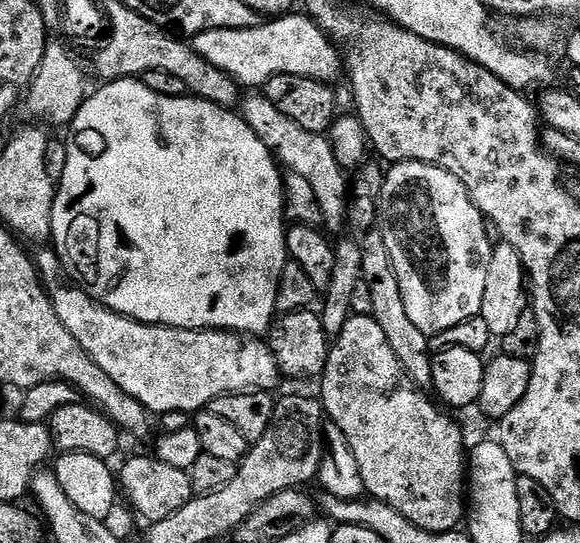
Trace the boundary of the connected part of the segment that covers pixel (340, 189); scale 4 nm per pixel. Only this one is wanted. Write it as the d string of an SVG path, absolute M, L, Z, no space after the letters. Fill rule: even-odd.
M249 93L240 100L239 114L242 119L255 129L255 137L274 152L282 168L300 173L306 181L311 181L315 194L319 196L319 205L323 205L326 224L337 227L347 215L347 196L351 191L351 183L346 172L335 157L335 149L329 144L328 138L319 133L311 133L311 129L303 129L291 117L286 117L280 109L275 109L264 93Z

